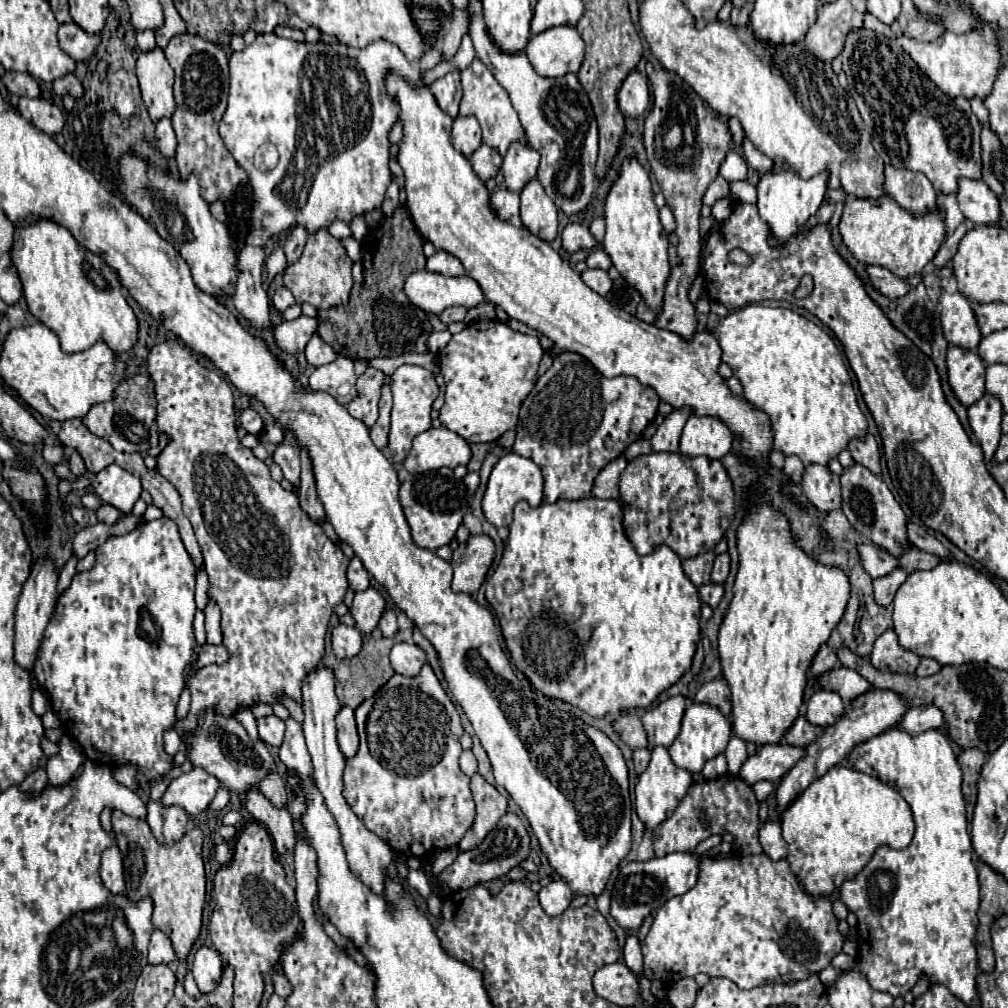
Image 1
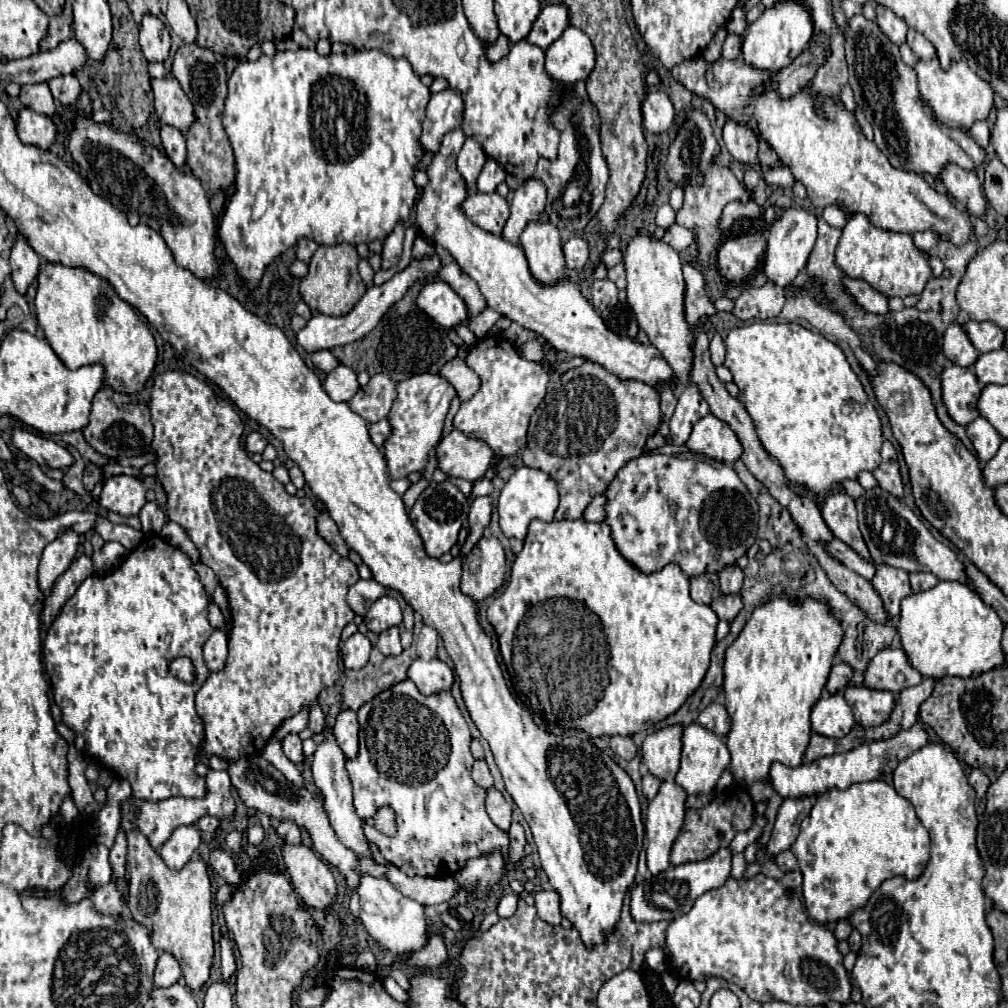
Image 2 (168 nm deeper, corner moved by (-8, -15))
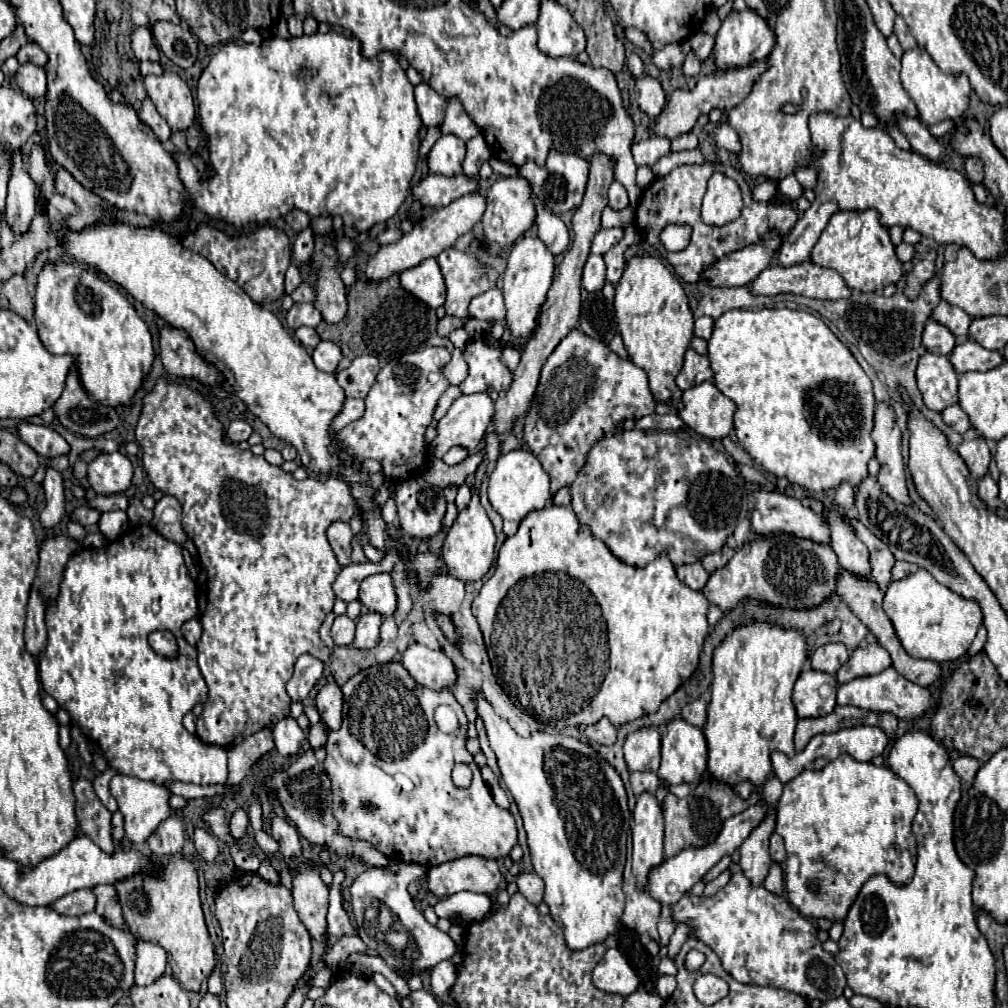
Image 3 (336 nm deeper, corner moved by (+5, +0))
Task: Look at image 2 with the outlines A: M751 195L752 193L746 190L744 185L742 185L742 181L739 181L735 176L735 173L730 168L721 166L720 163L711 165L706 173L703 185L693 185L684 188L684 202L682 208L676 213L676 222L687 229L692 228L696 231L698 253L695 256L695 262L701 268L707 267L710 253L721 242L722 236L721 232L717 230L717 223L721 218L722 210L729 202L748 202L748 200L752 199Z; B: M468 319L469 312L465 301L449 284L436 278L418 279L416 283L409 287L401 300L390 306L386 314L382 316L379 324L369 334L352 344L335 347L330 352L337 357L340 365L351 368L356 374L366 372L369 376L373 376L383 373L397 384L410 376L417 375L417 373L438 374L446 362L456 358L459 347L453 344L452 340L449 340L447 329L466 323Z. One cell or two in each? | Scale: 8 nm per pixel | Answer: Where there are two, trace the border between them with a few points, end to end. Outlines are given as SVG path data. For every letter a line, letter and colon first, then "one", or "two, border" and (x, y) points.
A: one
B: two, border (429, 279), (418, 291), (415, 302), (423, 311), (446, 329)

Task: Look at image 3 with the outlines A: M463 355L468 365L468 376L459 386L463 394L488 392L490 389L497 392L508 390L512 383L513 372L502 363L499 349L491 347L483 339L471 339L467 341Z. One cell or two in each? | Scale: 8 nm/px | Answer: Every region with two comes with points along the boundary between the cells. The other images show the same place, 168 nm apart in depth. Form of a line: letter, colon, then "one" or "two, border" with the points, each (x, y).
A: one

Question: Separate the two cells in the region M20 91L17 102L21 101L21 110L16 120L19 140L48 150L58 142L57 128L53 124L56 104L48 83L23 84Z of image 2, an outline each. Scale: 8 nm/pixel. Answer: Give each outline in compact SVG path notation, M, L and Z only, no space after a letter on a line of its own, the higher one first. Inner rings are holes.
M48 83L23 84L17 102L21 108L31 108L39 114L55 118L56 104Z
M21 108L16 120L17 135L23 144L37 146L43 150L48 150L54 143L57 136L57 128L53 121L55 118L45 116L35 112L31 108Z

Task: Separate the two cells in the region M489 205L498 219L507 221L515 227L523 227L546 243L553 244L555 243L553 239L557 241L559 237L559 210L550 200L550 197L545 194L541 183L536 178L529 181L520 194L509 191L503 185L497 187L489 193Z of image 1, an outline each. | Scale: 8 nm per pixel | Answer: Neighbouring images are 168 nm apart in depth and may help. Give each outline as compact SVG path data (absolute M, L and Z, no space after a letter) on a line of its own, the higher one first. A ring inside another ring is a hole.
M536 178L520 193L520 217L523 228L542 241L553 244L559 237L559 210L545 194Z
M502 185L489 193L489 205L501 221L507 221L515 227L523 227L520 217L520 194L509 191Z

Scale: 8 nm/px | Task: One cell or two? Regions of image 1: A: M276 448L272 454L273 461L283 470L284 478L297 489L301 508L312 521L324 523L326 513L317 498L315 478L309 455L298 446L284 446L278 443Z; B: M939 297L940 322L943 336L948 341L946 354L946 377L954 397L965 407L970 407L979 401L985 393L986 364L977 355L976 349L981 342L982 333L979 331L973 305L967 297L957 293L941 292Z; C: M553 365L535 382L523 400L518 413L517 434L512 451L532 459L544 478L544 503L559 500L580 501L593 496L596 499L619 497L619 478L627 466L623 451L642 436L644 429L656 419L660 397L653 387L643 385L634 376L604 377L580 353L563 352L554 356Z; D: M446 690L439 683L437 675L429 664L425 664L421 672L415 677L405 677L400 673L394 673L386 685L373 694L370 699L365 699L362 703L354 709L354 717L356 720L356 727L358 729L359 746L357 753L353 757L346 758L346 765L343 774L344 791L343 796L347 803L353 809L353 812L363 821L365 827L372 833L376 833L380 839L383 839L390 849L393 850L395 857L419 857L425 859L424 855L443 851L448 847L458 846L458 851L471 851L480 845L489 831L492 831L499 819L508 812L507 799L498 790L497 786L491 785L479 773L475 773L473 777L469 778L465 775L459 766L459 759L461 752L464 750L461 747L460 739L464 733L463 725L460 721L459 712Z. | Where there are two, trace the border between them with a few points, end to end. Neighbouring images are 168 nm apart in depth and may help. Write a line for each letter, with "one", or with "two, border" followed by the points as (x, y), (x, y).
A: two, border (301, 449), (299, 453), (299, 480), (297, 488)
B: two, border (948, 344), (950, 343), (975, 352)
C: two, border (622, 454), (613, 458), (594, 477), (590, 488), (591, 495)
D: two, border (470, 778), (469, 787), (475, 806), (475, 816), (472, 824), (457, 843), (458, 845)

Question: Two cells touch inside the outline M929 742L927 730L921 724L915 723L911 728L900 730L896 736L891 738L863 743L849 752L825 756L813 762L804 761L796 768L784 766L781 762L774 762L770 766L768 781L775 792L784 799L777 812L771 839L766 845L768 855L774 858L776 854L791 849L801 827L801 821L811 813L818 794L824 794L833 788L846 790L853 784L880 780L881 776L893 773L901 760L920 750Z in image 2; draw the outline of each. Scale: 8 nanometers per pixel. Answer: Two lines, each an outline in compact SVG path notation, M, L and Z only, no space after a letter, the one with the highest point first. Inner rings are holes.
M915 723L911 728L900 730L896 736L891 738L863 743L849 752L825 756L813 762L804 761L796 768L784 766L781 762L774 762L770 766L768 781L775 792L784 799L801 798L801 796L816 797L833 788L846 790L853 784L880 780L881 776L893 773L901 760L920 750L929 742L927 730L921 724Z
M815 796L783 799L771 832L771 839L766 845L770 857L774 858L776 854L791 849L801 827L801 821L809 816L816 801Z

